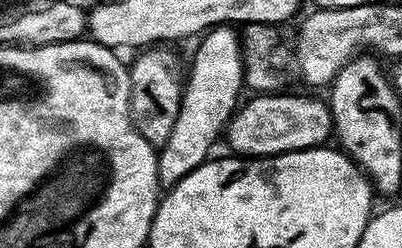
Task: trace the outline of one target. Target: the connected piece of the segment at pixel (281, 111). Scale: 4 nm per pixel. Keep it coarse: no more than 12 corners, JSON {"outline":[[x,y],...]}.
{"outline":[[255,94],[225,128],[239,158],[326,145],[326,99]]}

